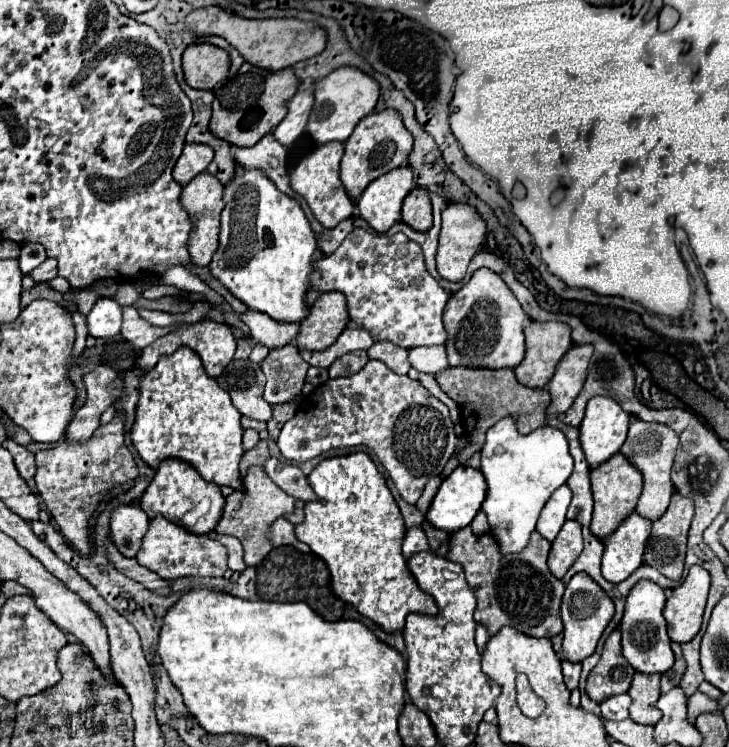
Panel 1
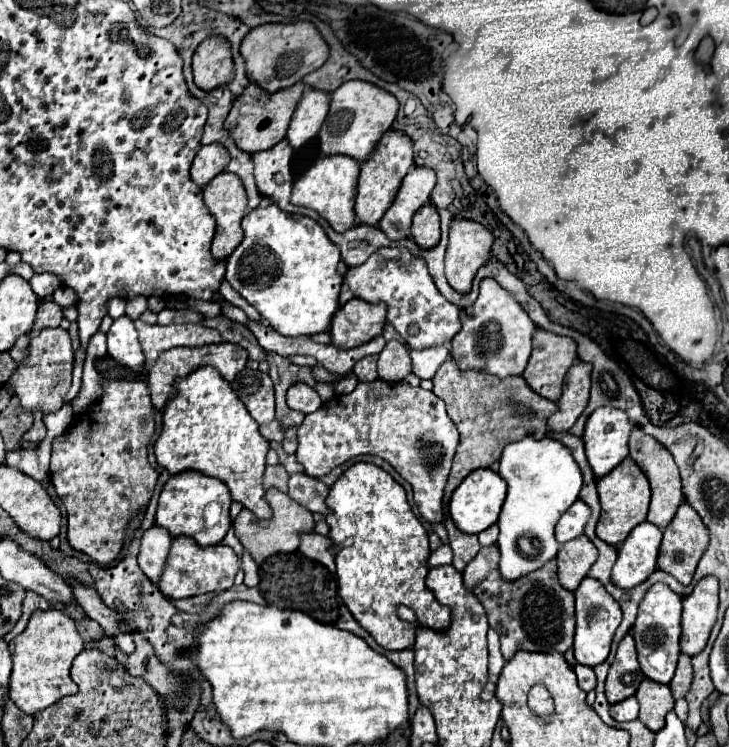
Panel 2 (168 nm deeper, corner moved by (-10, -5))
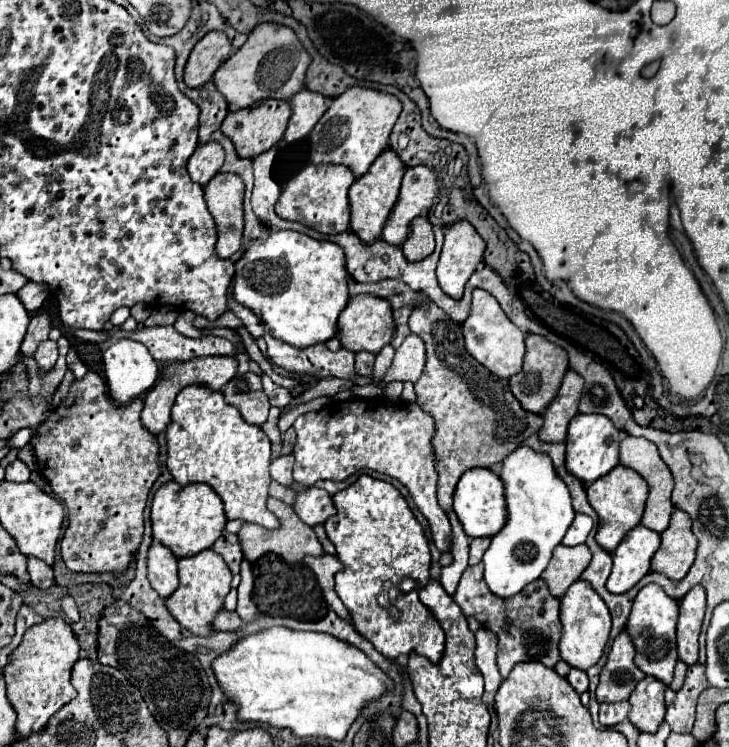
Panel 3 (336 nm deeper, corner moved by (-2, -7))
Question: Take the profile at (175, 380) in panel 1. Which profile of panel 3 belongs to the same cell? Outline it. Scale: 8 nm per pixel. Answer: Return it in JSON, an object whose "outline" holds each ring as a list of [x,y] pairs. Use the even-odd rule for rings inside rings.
{"outline":[[[184,387],[176,403],[172,407],[172,423],[166,429],[166,439],[168,439],[168,459],[166,465],[174,477],[176,483],[180,485],[190,485],[190,483],[206,483],[210,485],[220,499],[224,501],[224,513],[228,519],[242,519],[248,523],[262,525],[266,529],[278,529],[280,523],[274,513],[266,509],[268,501],[268,487],[270,487],[270,439],[258,425],[250,425],[242,419],[236,407],[228,405],[218,391],[210,391],[208,387]]]}

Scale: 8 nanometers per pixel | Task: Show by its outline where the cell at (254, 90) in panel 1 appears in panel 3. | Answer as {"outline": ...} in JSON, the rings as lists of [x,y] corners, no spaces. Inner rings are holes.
{"outline":[[[266,99],[250,109],[238,109],[238,111],[228,113],[222,123],[222,133],[234,143],[238,157],[254,159],[256,155],[268,151],[272,145],[276,145],[282,139],[288,119],[290,119],[290,103],[288,101]]]}

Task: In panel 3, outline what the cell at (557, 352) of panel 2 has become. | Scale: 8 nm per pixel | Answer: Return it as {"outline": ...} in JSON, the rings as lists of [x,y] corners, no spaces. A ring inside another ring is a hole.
{"outline":[[[528,335],[524,367],[520,373],[510,377],[510,389],[526,411],[540,415],[550,405],[554,395],[558,393],[558,387],[560,387],[566,371],[568,371],[568,353],[562,347],[550,343],[548,339],[544,339],[540,335]]]}

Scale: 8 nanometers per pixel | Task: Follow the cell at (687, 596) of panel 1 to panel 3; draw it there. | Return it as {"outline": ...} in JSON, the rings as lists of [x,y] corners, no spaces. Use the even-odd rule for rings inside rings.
{"outline":[[[694,587],[680,601],[680,619],[678,619],[678,659],[686,665],[698,661],[698,635],[706,611],[706,593],[702,587]]]}

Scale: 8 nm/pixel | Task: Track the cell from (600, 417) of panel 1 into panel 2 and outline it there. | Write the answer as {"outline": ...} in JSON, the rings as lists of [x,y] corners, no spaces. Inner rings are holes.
{"outline":[[[598,407],[586,421],[586,457],[596,477],[604,477],[628,457],[632,423],[622,409]]]}

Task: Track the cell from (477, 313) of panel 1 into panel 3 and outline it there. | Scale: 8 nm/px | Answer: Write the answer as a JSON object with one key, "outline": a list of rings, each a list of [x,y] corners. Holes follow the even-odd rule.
{"outline":[[[474,289],[472,293],[472,311],[468,319],[462,325],[464,331],[464,343],[468,353],[482,363],[486,369],[490,369],[494,375],[510,379],[522,369],[524,359],[524,339],[526,335],[506,317],[506,313],[500,309],[498,301],[484,289]]]}

